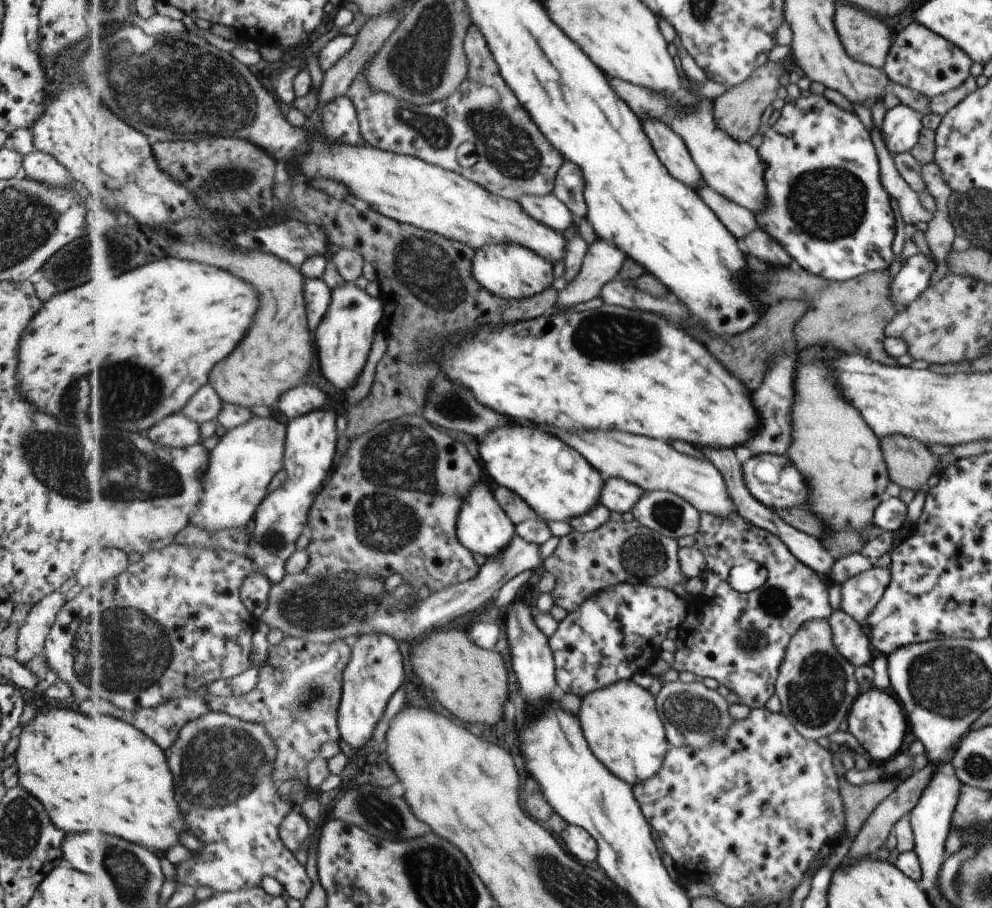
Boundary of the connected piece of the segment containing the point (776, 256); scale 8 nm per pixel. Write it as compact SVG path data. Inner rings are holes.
M757 226L749 236L742 240L742 245L747 254L755 255L760 261L785 267L794 266L793 260L784 248Z

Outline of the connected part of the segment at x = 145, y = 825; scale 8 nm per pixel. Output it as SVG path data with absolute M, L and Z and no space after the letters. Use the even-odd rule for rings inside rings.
M43 701L33 718L19 727L18 730L18 744L13 753L18 770L18 784L43 805L49 820L65 834L81 833L85 830L87 832L107 832L107 834L115 834L115 836L127 838L131 842L143 844L147 848L159 850L159 854L165 854L165 850L169 850L177 844L177 832L187 830L185 818L183 818L183 814L177 806L177 800L175 800L175 778L173 778L173 772L169 770L169 764L167 764L168 756L150 736L135 728L134 724L111 715L84 715L72 704L55 705Z

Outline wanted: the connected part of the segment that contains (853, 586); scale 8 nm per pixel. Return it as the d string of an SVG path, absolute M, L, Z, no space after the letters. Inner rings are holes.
M872 566L869 570L849 577L841 585L840 609L852 616L859 624L877 606L883 591L889 586L890 572Z

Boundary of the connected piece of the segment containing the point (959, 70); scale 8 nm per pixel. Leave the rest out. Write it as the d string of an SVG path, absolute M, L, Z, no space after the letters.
M911 22L895 34L882 71L891 83L906 86L927 98L957 88L969 75L973 61L958 47L922 24Z

